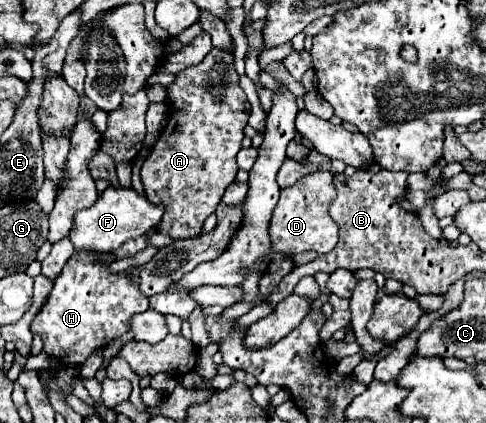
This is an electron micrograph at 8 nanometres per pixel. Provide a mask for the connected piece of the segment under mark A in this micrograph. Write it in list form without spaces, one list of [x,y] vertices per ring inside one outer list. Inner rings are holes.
[[[235,46],[229,52],[211,48],[201,64],[181,70],[175,82],[165,88],[169,120],[143,162],[141,182],[147,200],[165,208],[155,230],[175,240],[193,238],[203,230],[205,218],[217,210],[225,188],[235,182],[239,170],[235,156],[241,150],[251,104],[239,86],[233,50]]]

